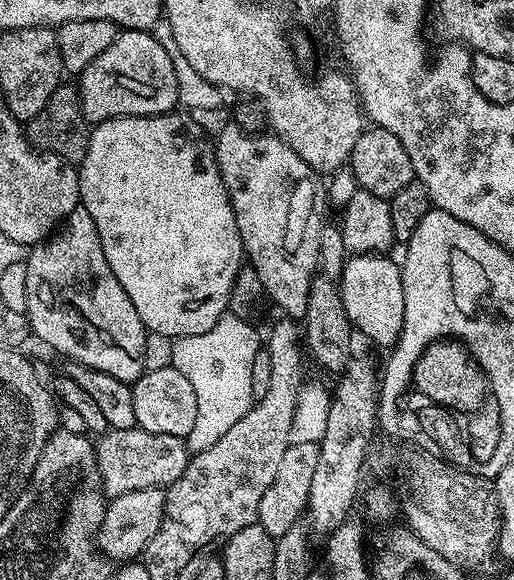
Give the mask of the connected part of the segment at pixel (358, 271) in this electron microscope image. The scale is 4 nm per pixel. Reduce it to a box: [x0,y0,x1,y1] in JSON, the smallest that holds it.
[338,254,404,348]

